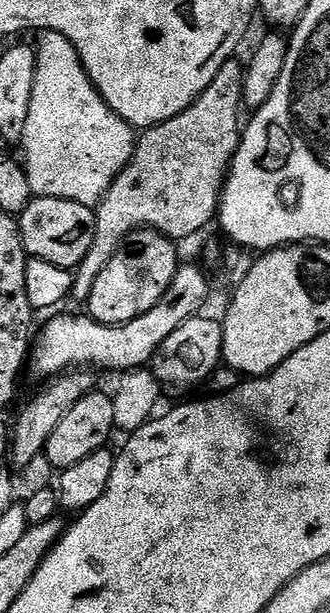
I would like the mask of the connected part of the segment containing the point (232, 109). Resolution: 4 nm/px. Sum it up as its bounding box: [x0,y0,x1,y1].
[72,57,245,304]

